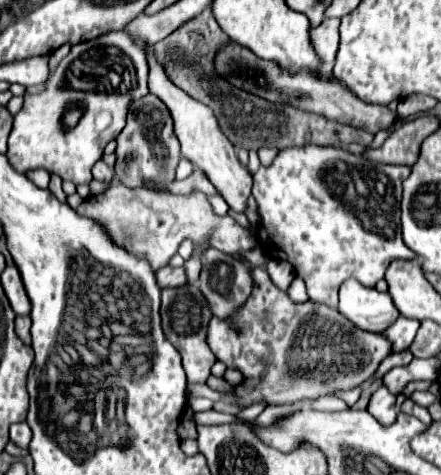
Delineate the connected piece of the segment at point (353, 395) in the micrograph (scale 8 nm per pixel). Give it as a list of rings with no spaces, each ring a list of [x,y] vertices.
[[[359,386],[347,391],[336,391],[335,396],[343,399],[349,407],[352,407],[359,399],[363,386]]]

